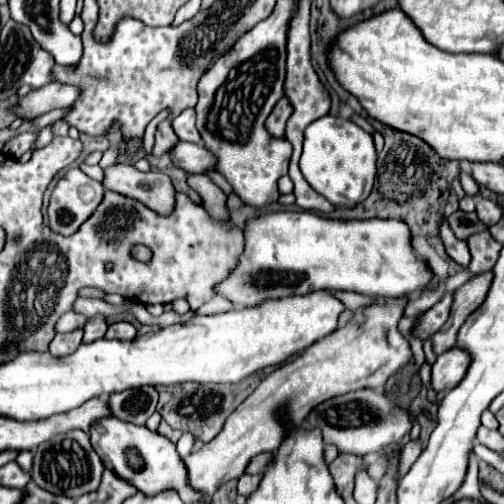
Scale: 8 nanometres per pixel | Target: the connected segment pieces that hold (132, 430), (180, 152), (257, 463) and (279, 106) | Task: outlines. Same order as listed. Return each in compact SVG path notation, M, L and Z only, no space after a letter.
M111 416L111 418L103 418L103 422L95 422L95 426L91 426L89 430L89 436L91 436L91 446L95 446L99 458L103 458L103 466L111 472L117 472L117 476L127 480L129 484L133 482L133 486L139 492L153 496L159 490L175 488L185 502L193 502L201 498L189 486L187 470L175 450L175 444L171 444L165 436L151 432L147 426L135 426Z
M179 142L171 150L171 160L189 174L207 174L209 170L215 170L217 164L217 158L203 144L191 142Z
M269 452L263 454L263 458L259 458L259 456L253 458L253 460L247 464L247 470L245 470L245 472L247 472L247 474L263 474L263 470L265 470L267 464L271 462L271 458L273 458L273 454L269 454Z
M281 98L281 100L275 104L273 112L269 114L269 118L267 118L267 122L265 122L267 132L269 132L271 136L275 136L275 138L283 138L283 134L285 134L285 124L287 124L287 120L289 120L291 114L293 114L291 104L287 102L287 98Z

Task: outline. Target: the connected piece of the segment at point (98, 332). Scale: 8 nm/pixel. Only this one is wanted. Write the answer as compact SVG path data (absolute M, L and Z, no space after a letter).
M93 316L85 322L85 336L83 336L83 342L93 342L93 340L99 340L105 336L107 332L107 322L103 316Z

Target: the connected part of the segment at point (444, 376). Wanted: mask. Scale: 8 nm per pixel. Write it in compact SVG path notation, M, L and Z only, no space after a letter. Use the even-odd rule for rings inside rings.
M453 346L451 350L443 352L433 364L433 376L431 376L433 388L437 392L453 390L463 380L469 364L471 356L467 356L467 350L459 350L457 346Z

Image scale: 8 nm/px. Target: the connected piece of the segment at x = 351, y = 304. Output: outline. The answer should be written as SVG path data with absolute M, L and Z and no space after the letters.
M335 292L335 296L337 296L349 310L357 310L357 308L361 308L363 304L369 306L369 302L373 300L371 296L357 294L357 292Z

